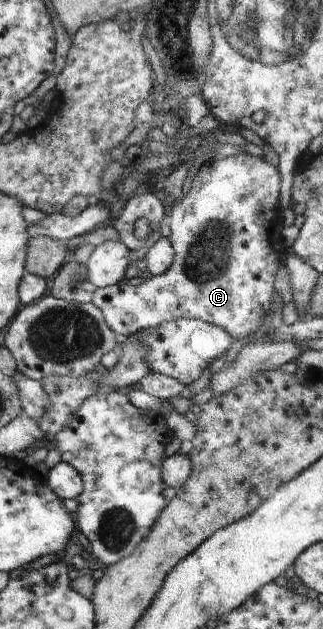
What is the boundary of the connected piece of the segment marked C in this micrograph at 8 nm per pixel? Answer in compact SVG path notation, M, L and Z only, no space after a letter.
M235 153L235 155L229 155L225 159L217 157L217 165L209 165L207 163L207 169L203 169L203 177L199 177L199 185L193 185L193 189L188 192L188 195L183 195L180 200L174 202L171 209L171 215L168 216L168 225L170 226L171 233L169 233L169 241L174 246L174 263L171 267L163 273L163 275L152 276L151 279L144 280L143 283L137 286L129 285L127 280L110 285L104 288L97 288L94 291L94 296L91 297L93 305L98 306L102 313L105 315L106 324L110 326L115 333L118 333L122 338L126 336L134 335L137 332L141 332L142 329L149 329L157 327L163 323L169 321L177 321L182 318L189 319L202 319L206 322L211 322L213 325L222 326L230 332L231 337L235 338L235 341L243 341L249 343L255 341L255 337L249 337L249 335L255 335L259 331L259 327L263 325L263 317L265 313L269 311L271 307L271 301L273 301L273 281L275 281L275 273L279 269L279 257L281 253L271 253L275 247L275 241L279 243L281 237L279 235L273 235L273 219L277 217L275 215L275 209L277 209L277 203L279 203L279 183L282 183L282 177L279 177L279 171L277 167L273 167L271 163L267 163L265 159L261 159L261 156L245 155L245 153Z

